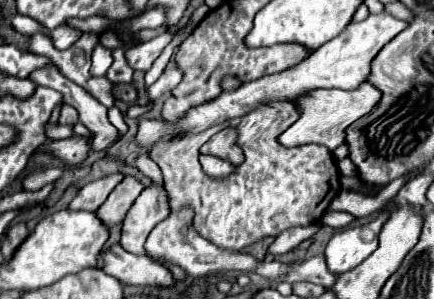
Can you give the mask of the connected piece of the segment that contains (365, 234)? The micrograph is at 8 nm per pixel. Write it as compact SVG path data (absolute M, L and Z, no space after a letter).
M380 210L372 222L334 234L326 246L326 266L330 272L342 274L364 262L378 248L378 234L388 216L388 210Z

